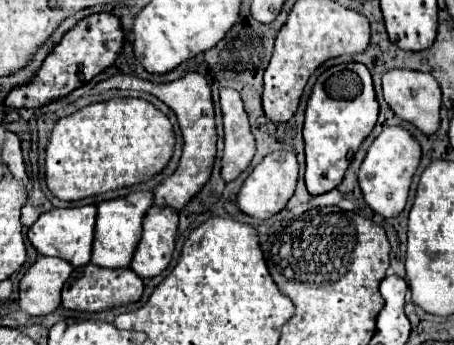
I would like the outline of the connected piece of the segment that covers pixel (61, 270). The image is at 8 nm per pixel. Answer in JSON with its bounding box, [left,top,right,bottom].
[20,255,72,315]

